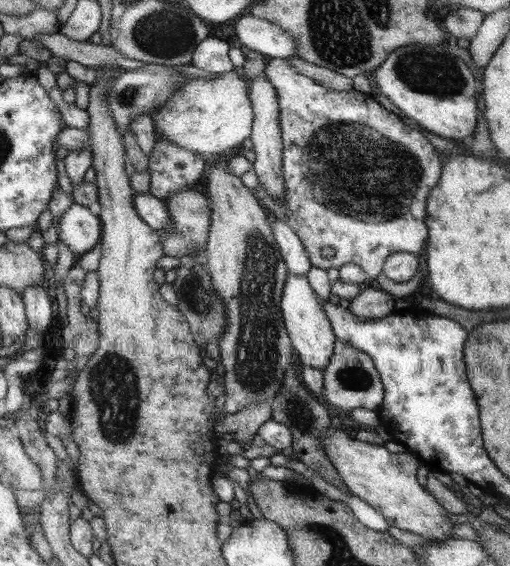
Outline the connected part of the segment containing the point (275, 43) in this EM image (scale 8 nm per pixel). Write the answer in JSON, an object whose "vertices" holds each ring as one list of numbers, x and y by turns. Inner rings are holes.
{"vertices":[[242,16,236,22,236,36,244,47,259,52,265,58,291,58,296,55,296,42,294,38,290,38,291,34,284,31,278,24,268,22,268,20,254,16]]}

